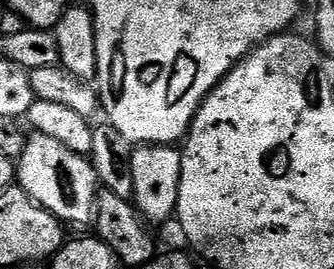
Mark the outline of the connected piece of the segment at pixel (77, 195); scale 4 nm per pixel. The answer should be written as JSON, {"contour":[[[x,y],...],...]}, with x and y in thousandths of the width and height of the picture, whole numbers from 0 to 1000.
{"contour":[[[144,498],[81,502],[72,572],[48,602],[48,684],[117,766],[201,836],[257,833],[266,818],[272,829],[284,814],[299,688],[278,610]]]}

